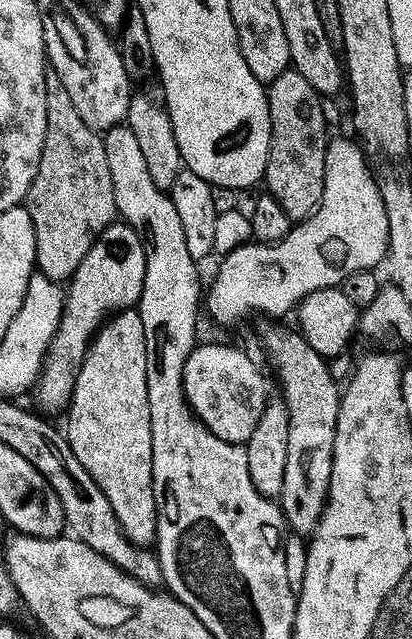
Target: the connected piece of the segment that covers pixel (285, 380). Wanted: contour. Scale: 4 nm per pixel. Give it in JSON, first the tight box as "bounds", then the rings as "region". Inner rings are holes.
{"bounds":[259,326,341,536],"region":[[[267,326],[260,332],[259,338],[263,341],[268,364],[275,369],[275,374],[279,377],[279,386],[283,389],[281,397],[289,412],[289,449],[285,460],[285,481],[281,483],[281,492],[277,501],[290,533],[310,536],[315,533],[329,496],[329,480],[333,476],[333,440],[337,436],[341,386],[340,383],[335,383],[335,378],[327,367],[328,359],[314,351],[298,329],[290,330],[287,326]]]}

